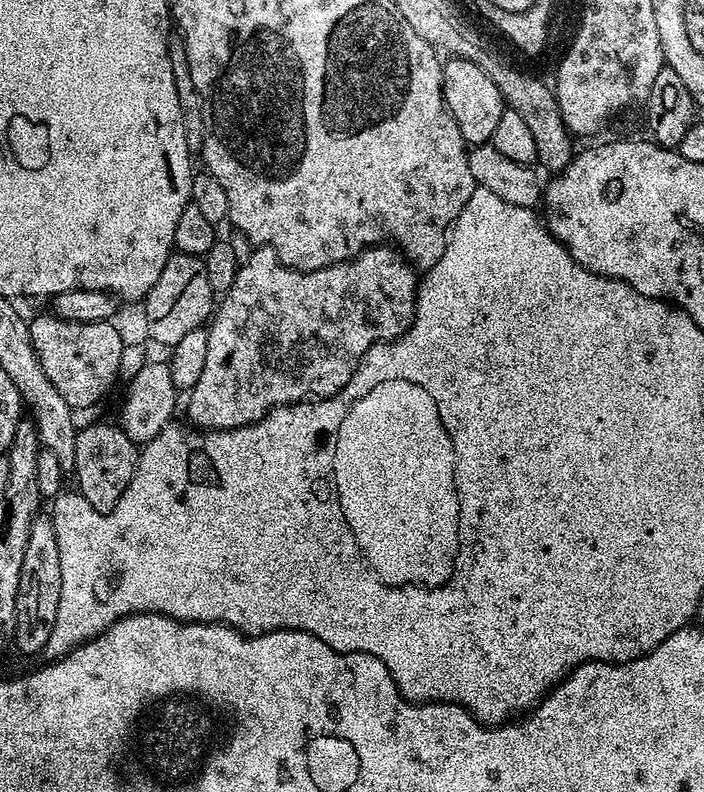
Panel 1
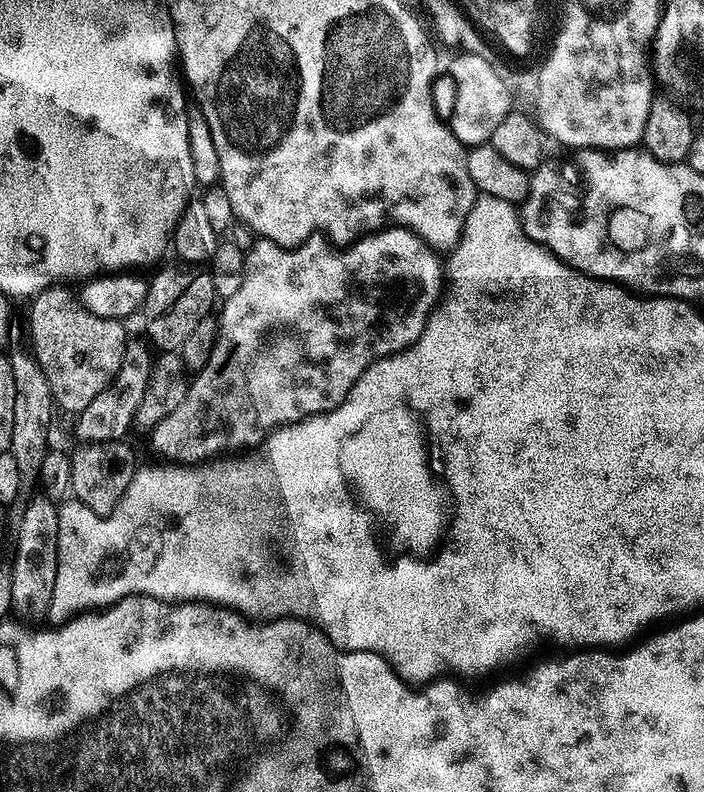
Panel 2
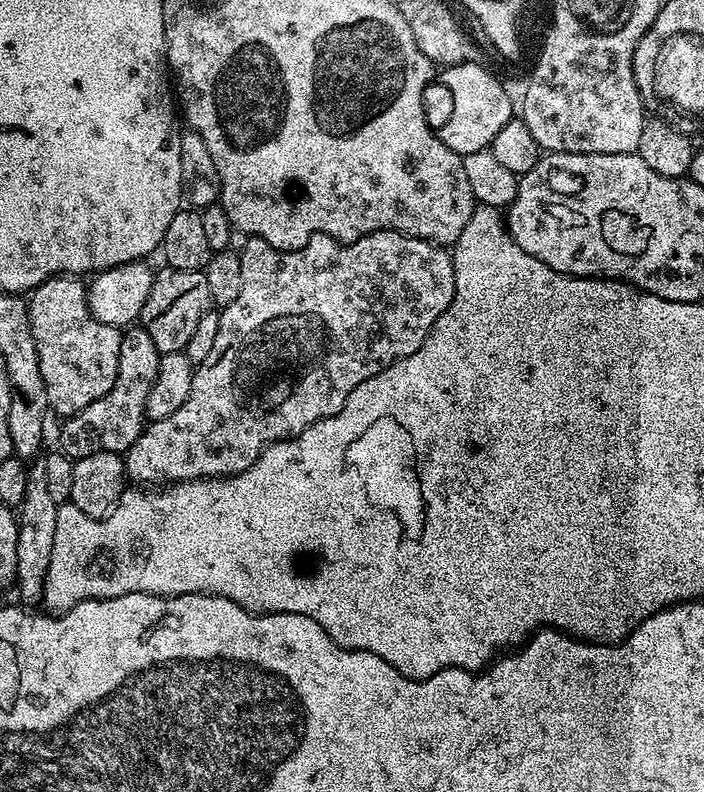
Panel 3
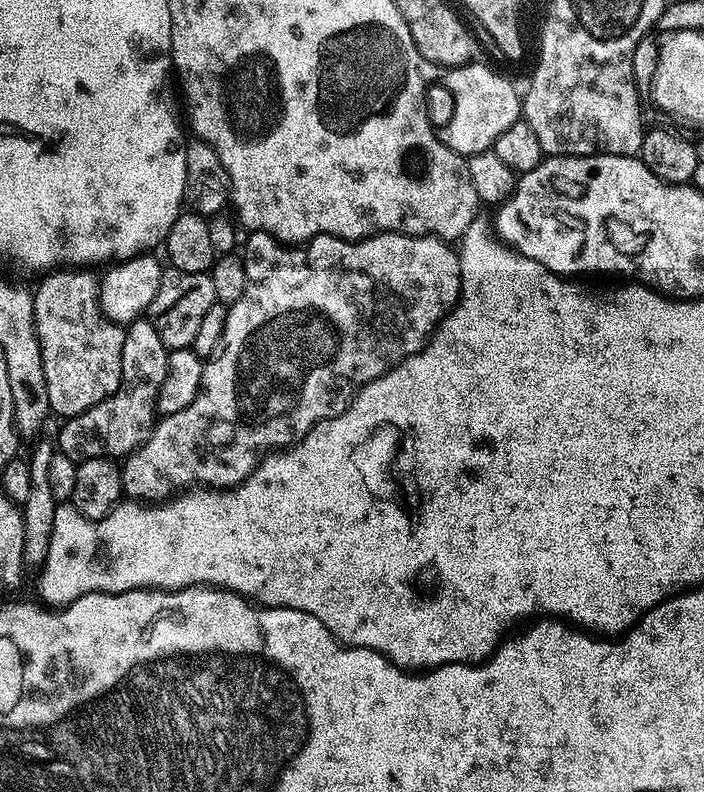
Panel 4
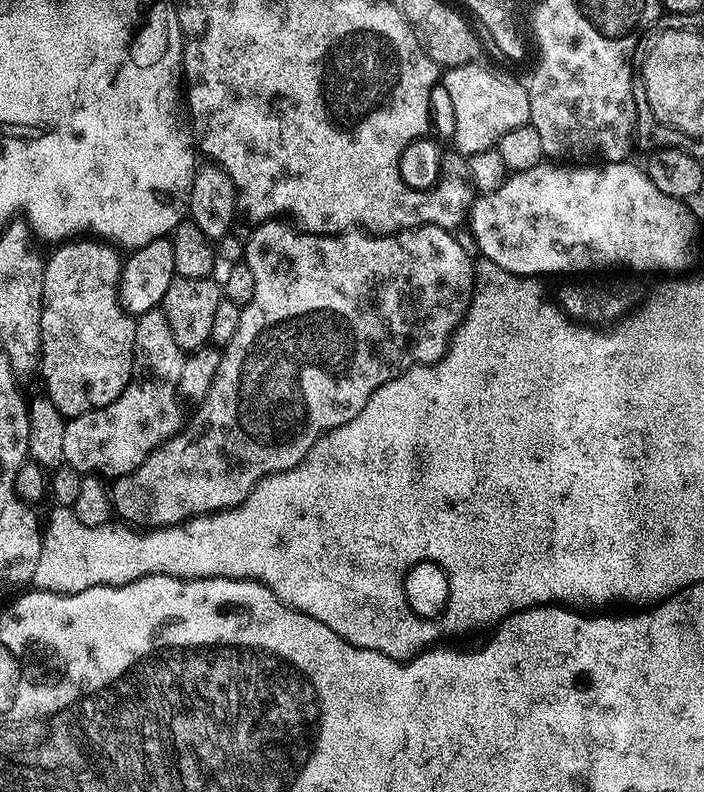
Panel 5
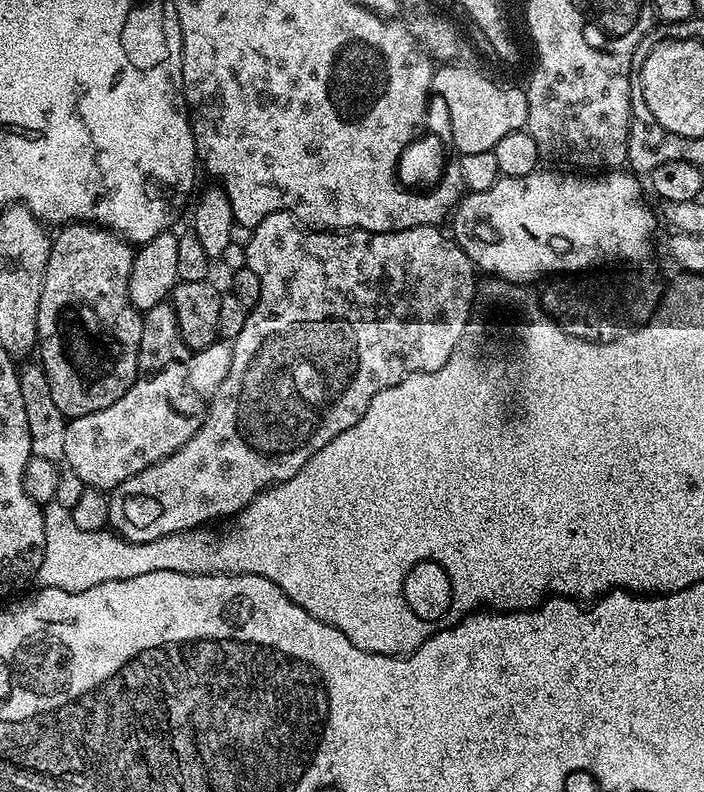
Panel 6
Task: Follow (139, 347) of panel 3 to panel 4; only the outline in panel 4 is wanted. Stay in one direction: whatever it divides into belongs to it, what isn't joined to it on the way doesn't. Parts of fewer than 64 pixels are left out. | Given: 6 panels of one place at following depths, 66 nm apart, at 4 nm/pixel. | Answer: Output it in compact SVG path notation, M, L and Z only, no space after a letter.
M151 319L133 320L124 328L122 346L122 378L120 388L110 398L98 402L90 410L69 416L60 428L58 448L71 460L127 458L144 447L158 423L158 401L166 382L170 350Z

